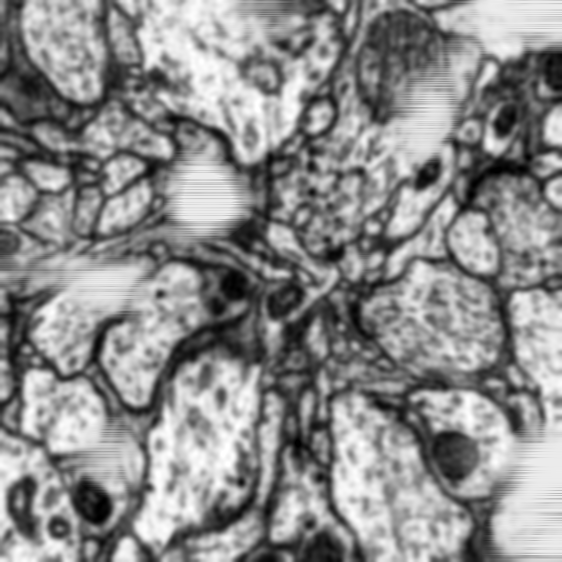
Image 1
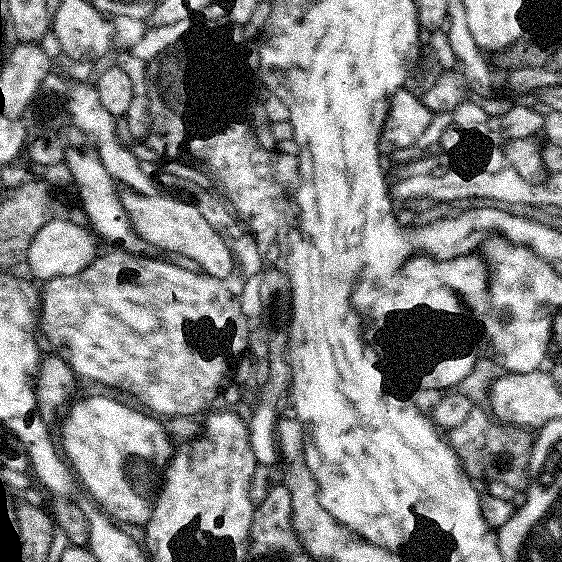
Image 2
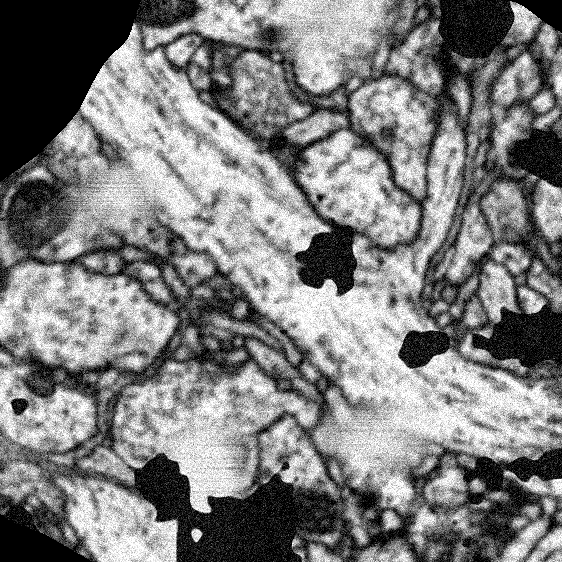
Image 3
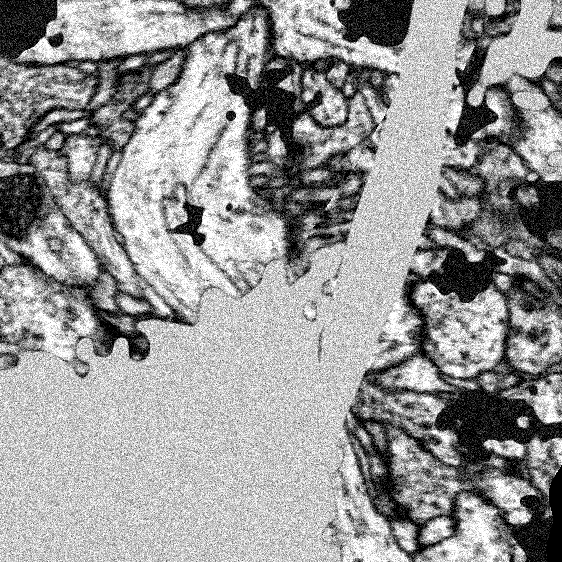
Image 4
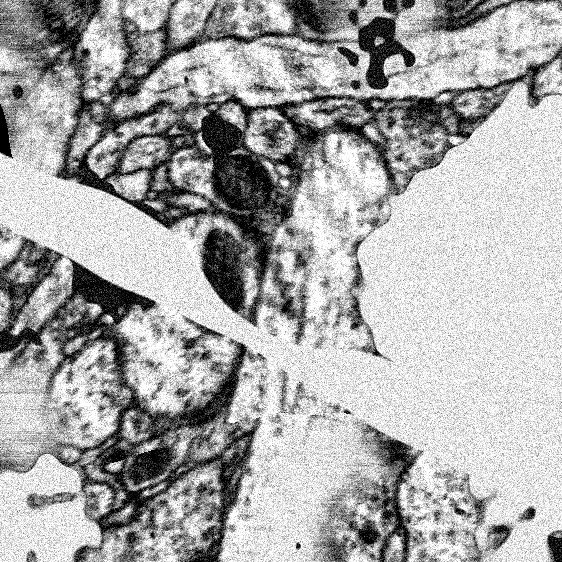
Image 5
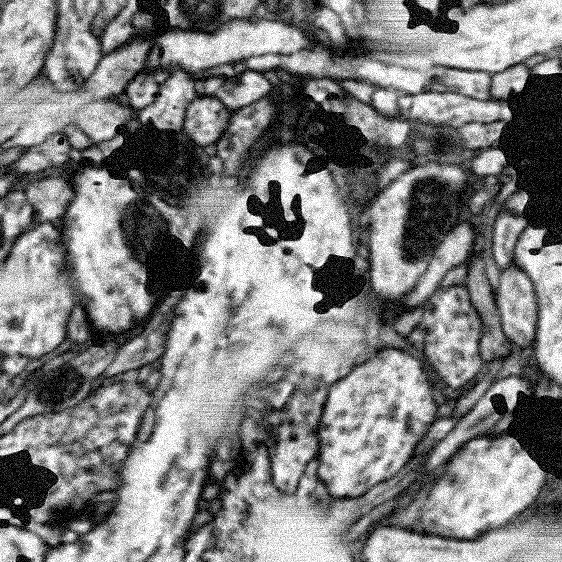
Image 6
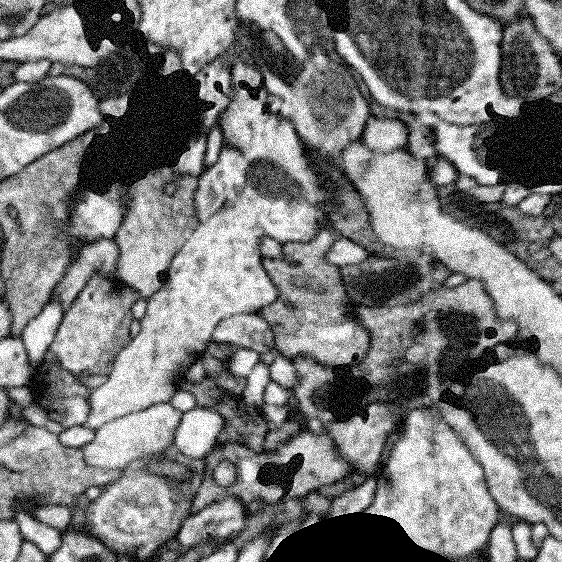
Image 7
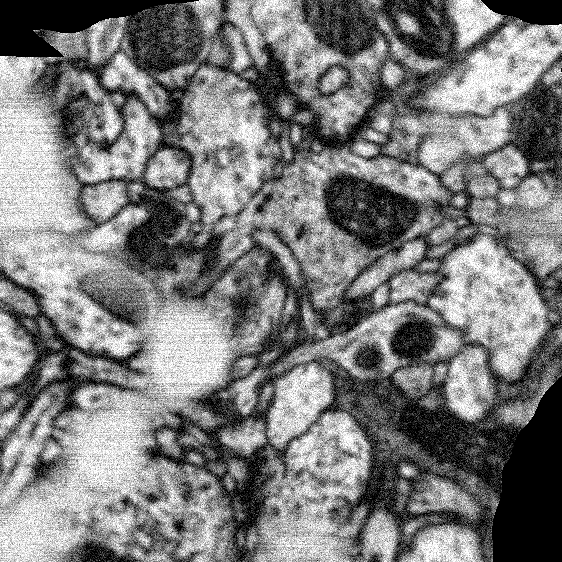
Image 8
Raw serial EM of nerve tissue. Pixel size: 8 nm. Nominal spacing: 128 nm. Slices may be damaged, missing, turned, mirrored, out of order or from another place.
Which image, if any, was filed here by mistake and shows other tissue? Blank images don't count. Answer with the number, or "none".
7

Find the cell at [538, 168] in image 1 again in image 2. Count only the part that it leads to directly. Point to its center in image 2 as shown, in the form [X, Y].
[12, 176]

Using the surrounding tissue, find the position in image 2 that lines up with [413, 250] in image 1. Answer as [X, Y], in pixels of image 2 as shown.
[160, 252]

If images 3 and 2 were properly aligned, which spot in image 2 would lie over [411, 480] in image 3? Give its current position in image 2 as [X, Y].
[246, 150]

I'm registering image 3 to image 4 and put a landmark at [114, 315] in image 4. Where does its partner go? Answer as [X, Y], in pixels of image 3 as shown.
[239, 376]

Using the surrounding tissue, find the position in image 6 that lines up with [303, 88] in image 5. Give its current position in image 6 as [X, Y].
[248, 67]

